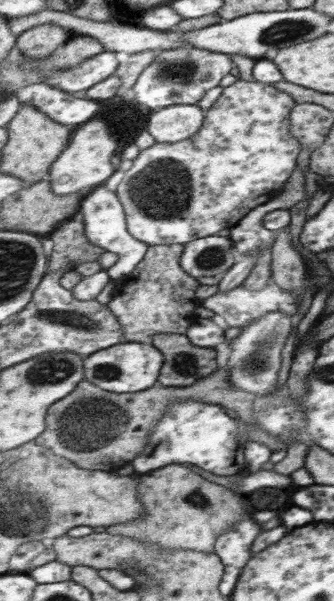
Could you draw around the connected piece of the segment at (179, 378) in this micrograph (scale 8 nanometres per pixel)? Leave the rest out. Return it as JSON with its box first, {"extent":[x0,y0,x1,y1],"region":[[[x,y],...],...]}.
{"extent":[152,334,217,387],"region":[[[156,334],[152,338],[153,346],[164,357],[159,376],[164,387],[189,386],[217,369],[214,348],[195,346],[181,334]]]}

